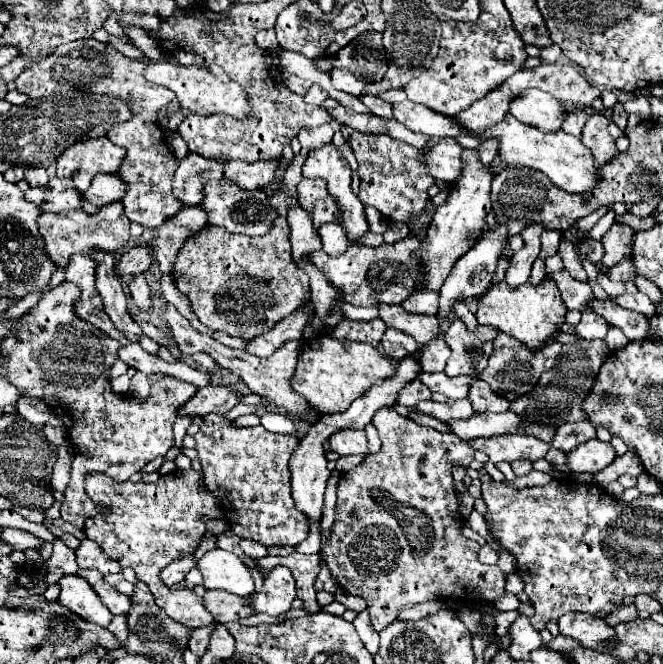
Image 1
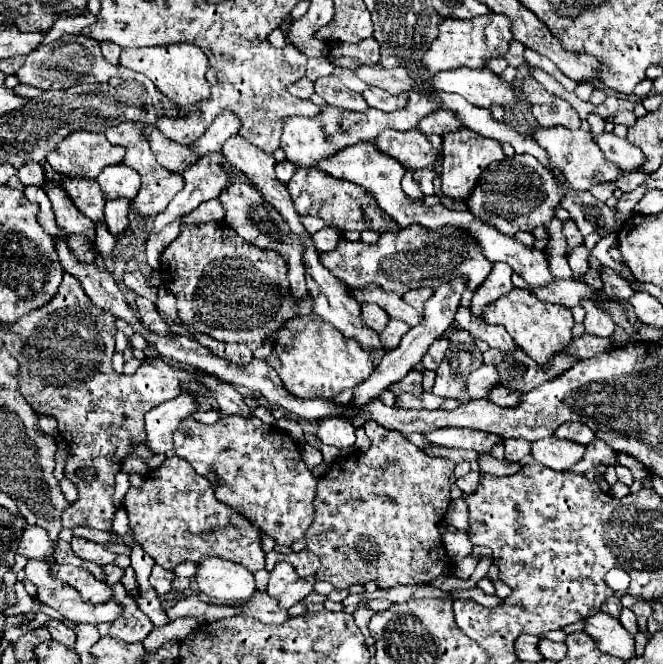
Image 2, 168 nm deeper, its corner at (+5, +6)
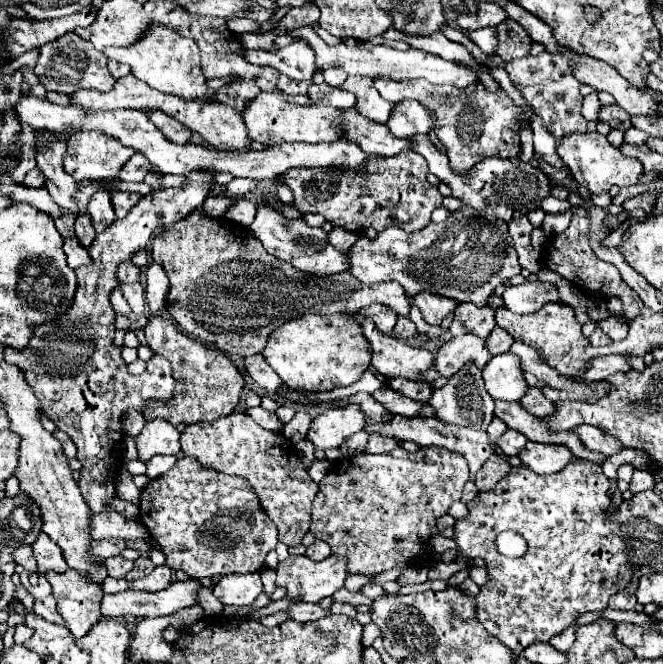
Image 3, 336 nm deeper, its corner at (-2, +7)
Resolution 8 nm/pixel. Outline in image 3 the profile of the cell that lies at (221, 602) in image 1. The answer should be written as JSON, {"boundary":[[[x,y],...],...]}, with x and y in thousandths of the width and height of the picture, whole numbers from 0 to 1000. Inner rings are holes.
{"boundary":[[[442,908],[433,914],[430,920],[442,935],[475,935],[475,932],[484,932],[490,926],[496,926],[493,917],[484,917],[481,911],[472,911],[472,908]]]}

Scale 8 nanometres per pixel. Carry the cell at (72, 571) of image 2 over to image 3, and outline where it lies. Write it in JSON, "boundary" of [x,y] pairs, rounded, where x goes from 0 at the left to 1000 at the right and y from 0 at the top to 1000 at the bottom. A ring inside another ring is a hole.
{"boundary":[[[101,857],[98,863],[74,860],[71,875],[80,884],[80,899],[86,905],[92,929],[101,935],[101,947],[113,956],[113,962],[128,959],[137,944],[152,932],[152,878],[110,857]]]}

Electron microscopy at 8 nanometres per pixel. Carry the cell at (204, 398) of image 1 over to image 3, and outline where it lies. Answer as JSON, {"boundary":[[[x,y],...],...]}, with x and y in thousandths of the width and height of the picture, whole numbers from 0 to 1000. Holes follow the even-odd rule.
{"boundary":[[[249,631],[222,634],[207,658],[210,694],[222,697],[231,685],[267,685],[270,667],[264,667],[264,640]]]}

